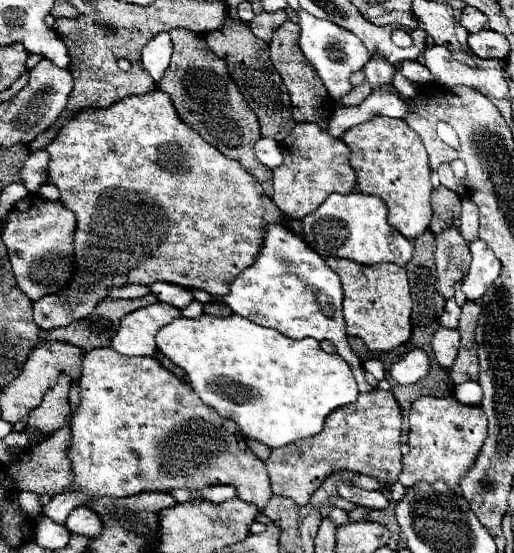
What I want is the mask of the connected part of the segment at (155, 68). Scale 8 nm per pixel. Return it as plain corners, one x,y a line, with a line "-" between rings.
160,32
142,48
142,64
152,74
156,84
162,80
170,56
172,56
172,42
168,32

